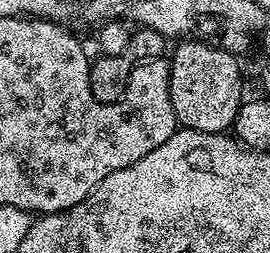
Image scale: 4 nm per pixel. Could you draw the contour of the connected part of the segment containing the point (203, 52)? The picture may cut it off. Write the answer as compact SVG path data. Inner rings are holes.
M190 39L176 42L179 44L176 47L174 44L169 55L169 97L173 101L175 122L180 128L197 129L201 133L221 135L230 132L239 107L245 101L243 71L235 60L238 58L222 45L214 47L211 43Z

